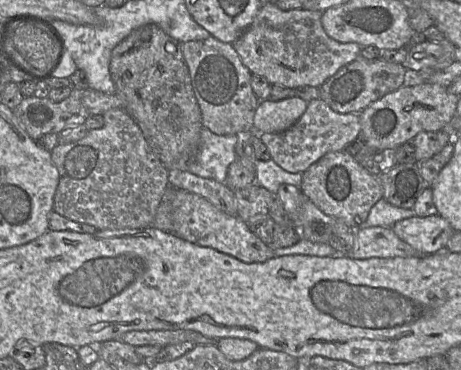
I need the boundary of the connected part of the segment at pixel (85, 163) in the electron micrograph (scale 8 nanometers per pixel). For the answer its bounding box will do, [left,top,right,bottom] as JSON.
[50,109,169,230]

